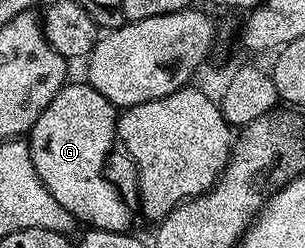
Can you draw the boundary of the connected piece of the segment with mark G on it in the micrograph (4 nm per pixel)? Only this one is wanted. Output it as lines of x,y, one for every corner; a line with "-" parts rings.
89,82
81,83
63,84
56,98
48,102
48,110
44,110
44,114
40,114
40,118
36,118
36,122
30,128
28,143
32,154
32,166
36,166
36,174
48,190
48,194
52,194
52,198
56,198
56,202
60,202
60,206
64,206
64,210
68,210
68,214
72,214
75,221
82,223
83,220
90,228
124,232
131,227
130,208
102,173
114,144
116,148
119,113
114,105
108,102
108,98
104,98
104,94
97,92

